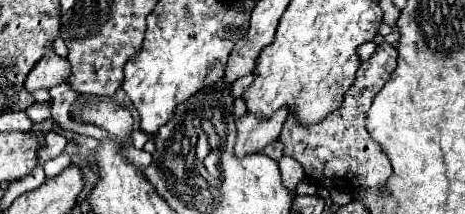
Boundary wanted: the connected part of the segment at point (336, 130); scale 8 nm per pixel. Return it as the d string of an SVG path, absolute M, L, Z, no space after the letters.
M380 43L374 55L368 61L360 63L356 81L346 91L340 107L328 113L316 125L302 125L296 113L288 115L280 133L280 141L284 143L284 155L296 159L302 165L308 181L314 183L316 187L338 189L348 195L354 195L360 189L386 187L392 175L392 167L386 153L366 131L366 113L376 93L380 93L384 83L390 79L396 67L396 57L398 51L390 43Z

